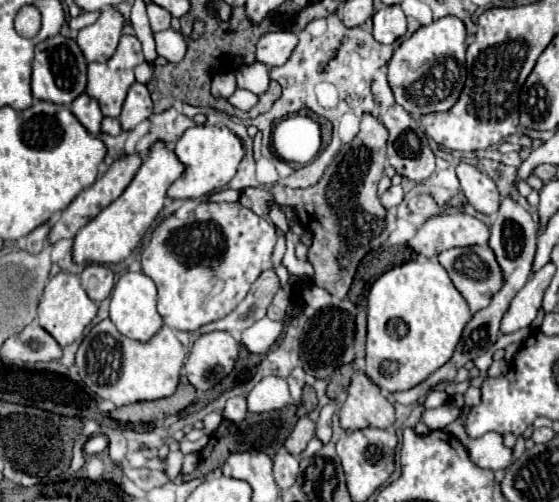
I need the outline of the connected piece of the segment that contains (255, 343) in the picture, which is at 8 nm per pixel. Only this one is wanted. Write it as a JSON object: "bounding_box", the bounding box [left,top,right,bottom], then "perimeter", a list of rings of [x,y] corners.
{"bounding_box":[240,317,286,354],"perimeter":[[[264,317],[248,330],[244,330],[240,334],[240,344],[248,348],[248,352],[252,354],[262,354],[264,350],[268,350],[276,338],[280,336],[286,317],[281,321],[272,321],[268,317]]]}

